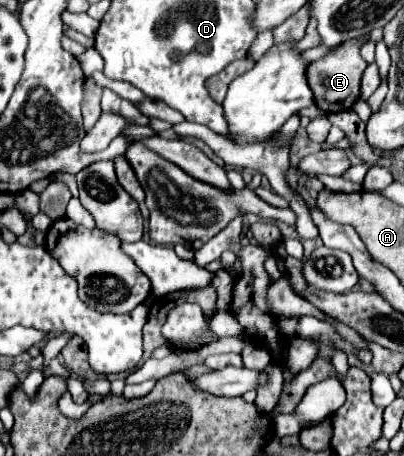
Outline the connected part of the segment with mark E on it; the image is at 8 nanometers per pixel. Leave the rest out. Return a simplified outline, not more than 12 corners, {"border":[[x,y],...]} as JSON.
{"border":[[365,38],[307,66],[315,104],[351,110],[361,94]]}

